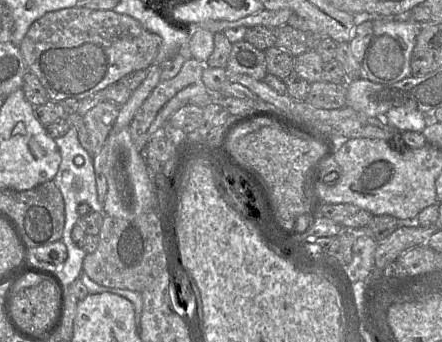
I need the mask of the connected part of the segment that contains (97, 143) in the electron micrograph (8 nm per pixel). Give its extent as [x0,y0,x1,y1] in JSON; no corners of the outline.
[84,101,120,158]

